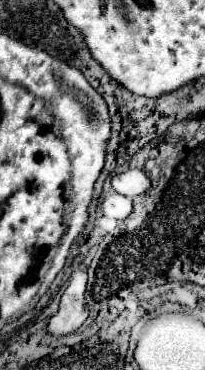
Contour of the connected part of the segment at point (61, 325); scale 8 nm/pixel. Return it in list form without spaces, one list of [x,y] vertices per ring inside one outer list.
[[[76,268],[69,281],[69,286],[64,291],[59,310],[51,317],[48,323],[48,333],[63,336],[78,330],[88,318],[85,293],[87,287],[87,269]]]

